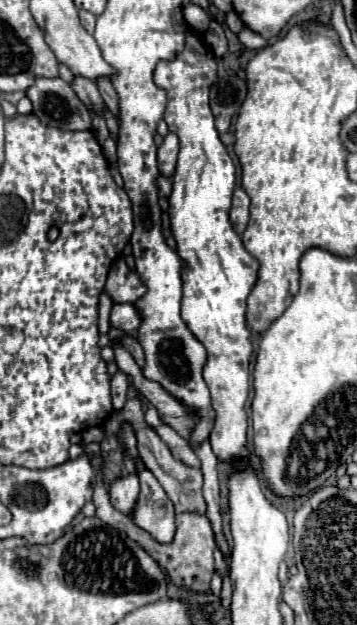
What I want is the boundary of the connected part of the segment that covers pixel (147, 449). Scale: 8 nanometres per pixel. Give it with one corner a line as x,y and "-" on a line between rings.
133,396
133,398
127,398
125,406
121,412
113,412
106,424
105,435
110,436
117,433
121,424
131,424
135,436
137,436
137,450
139,450
139,456
145,464
145,468
159,480
159,484
163,486
165,494
169,496
169,500
173,502
175,506
175,514
181,514
181,512
195,512
195,514
205,514
207,510
207,504
205,504
205,498
203,498
203,492
201,492
201,486
203,486
203,474
199,468
189,468
185,466
181,460
175,460
169,446
147,426
145,422
145,410
143,410
143,402
139,396

